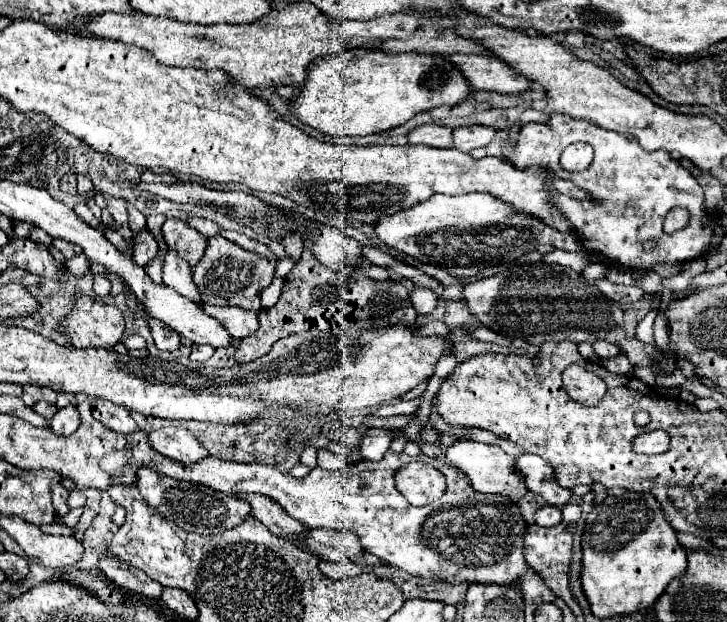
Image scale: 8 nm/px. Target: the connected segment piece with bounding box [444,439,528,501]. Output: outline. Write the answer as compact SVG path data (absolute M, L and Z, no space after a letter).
M466 439L466 441L456 441L452 447L446 447L444 455L450 461L456 461L460 465L460 473L480 493L500 493L500 495L508 497L510 501L518 501L528 491L526 483L524 483L524 479L520 475L520 471L514 467L514 457L506 455L500 447Z

